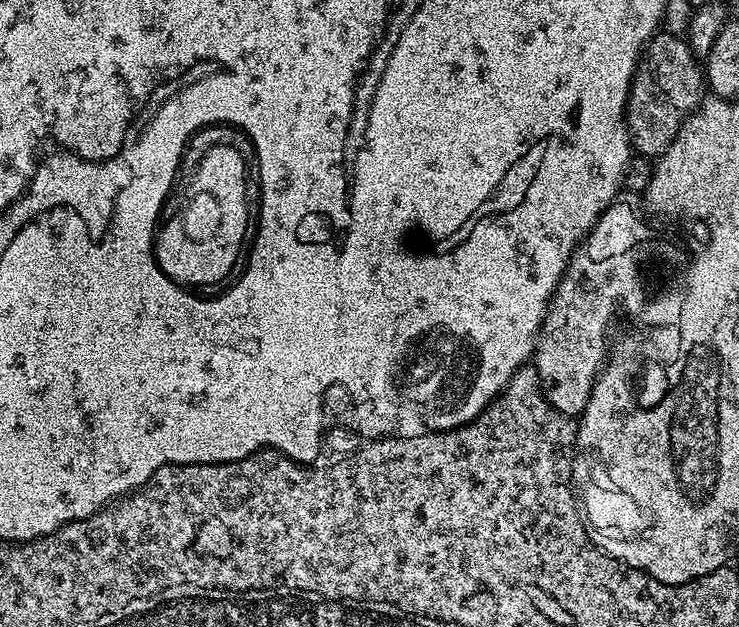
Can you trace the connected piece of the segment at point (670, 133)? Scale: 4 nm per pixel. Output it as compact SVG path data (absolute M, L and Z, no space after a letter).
M667 30L657 31L640 54L630 89L630 132L633 137L644 136L637 144L635 141L635 151L655 153L667 148L688 114L696 111L703 92L706 92L706 76L687 39Z

